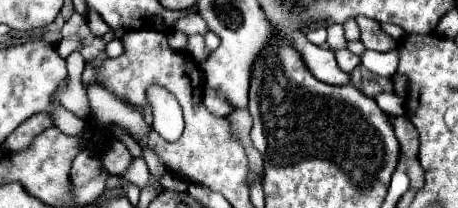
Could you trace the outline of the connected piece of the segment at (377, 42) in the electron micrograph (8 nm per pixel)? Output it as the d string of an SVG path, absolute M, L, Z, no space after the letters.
M356 18L358 26L360 26L360 32L362 32L362 44L368 48L368 50L376 50L376 52L390 52L394 50L398 44L394 38L390 38L378 22L370 20L370 18Z

